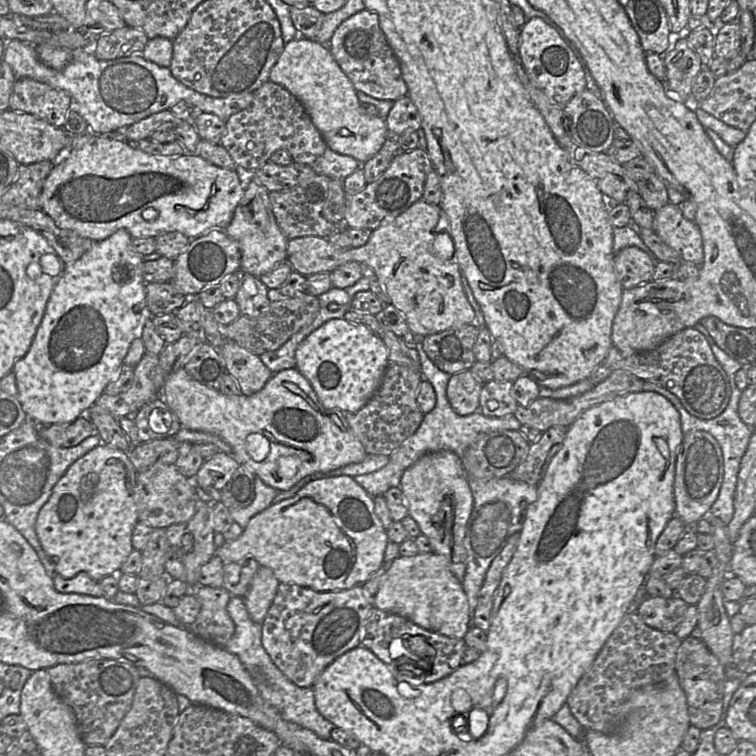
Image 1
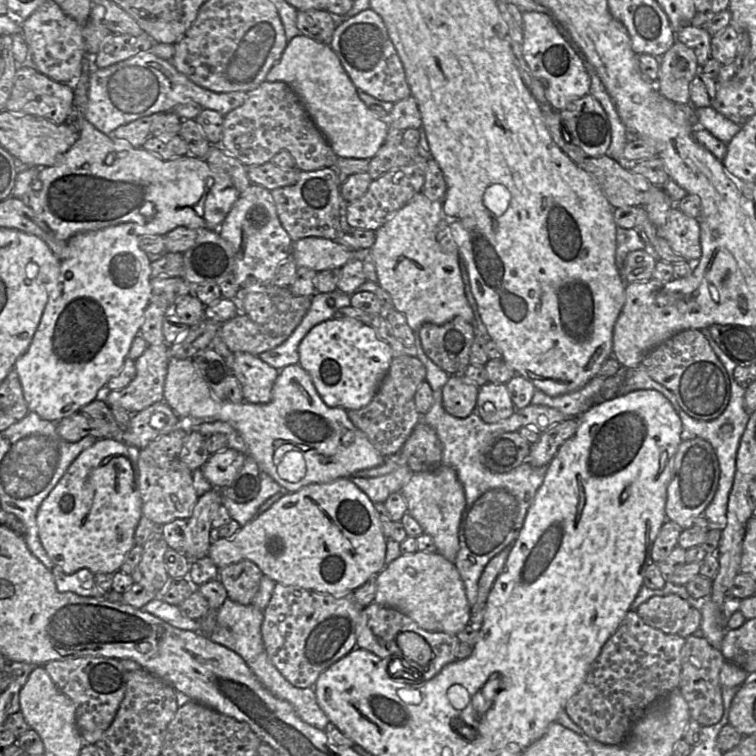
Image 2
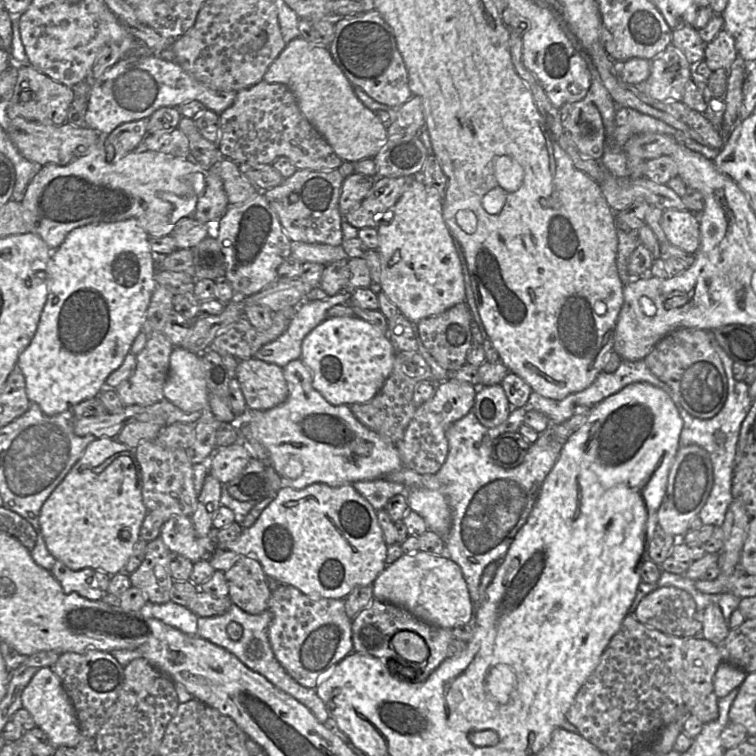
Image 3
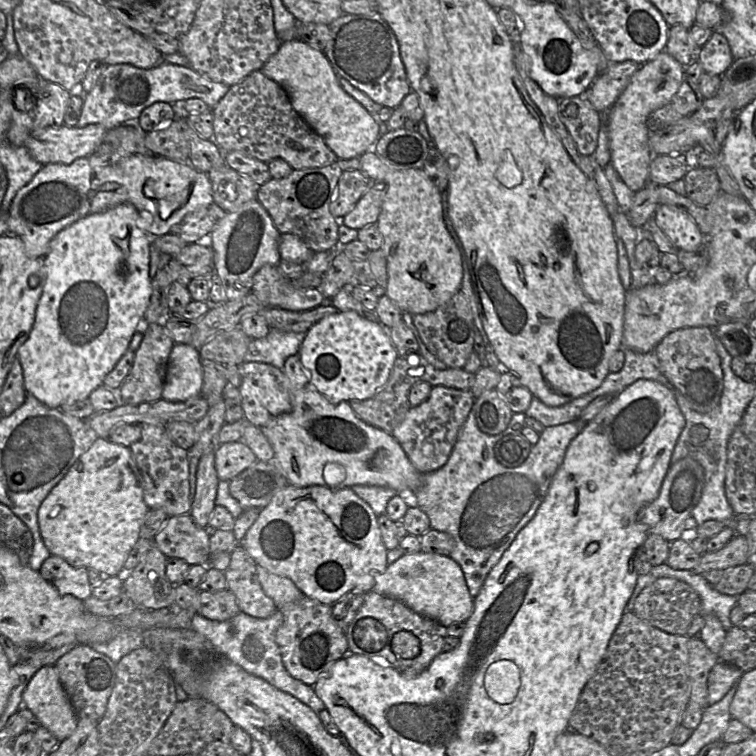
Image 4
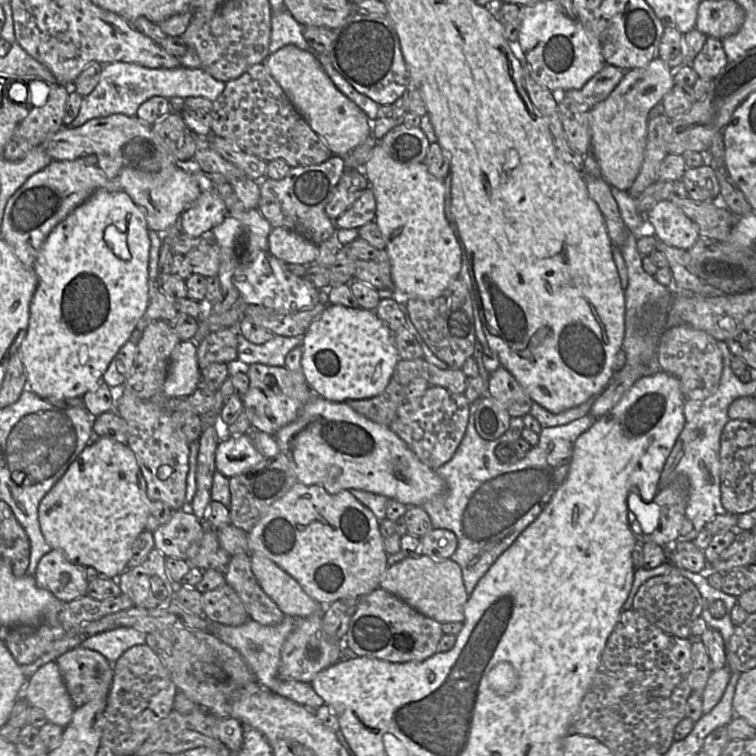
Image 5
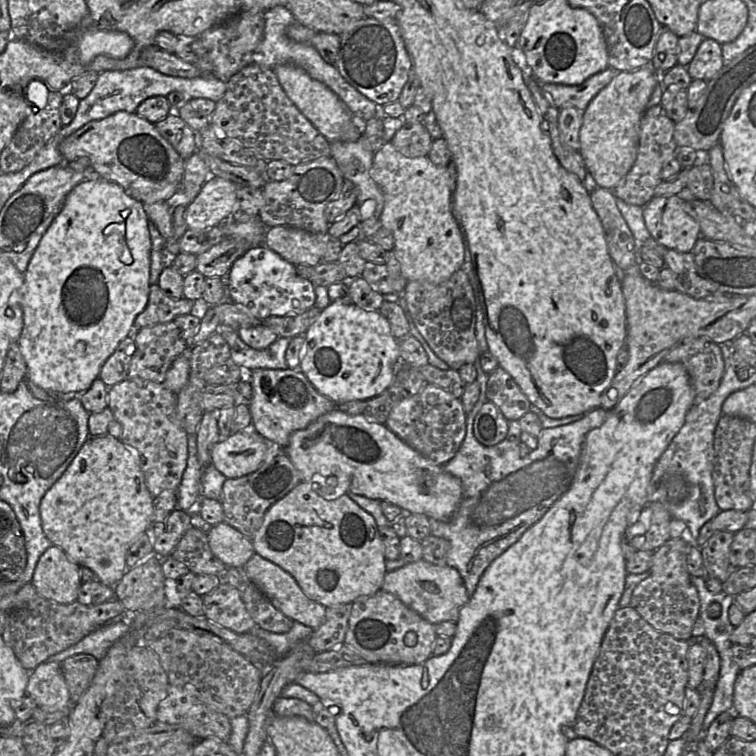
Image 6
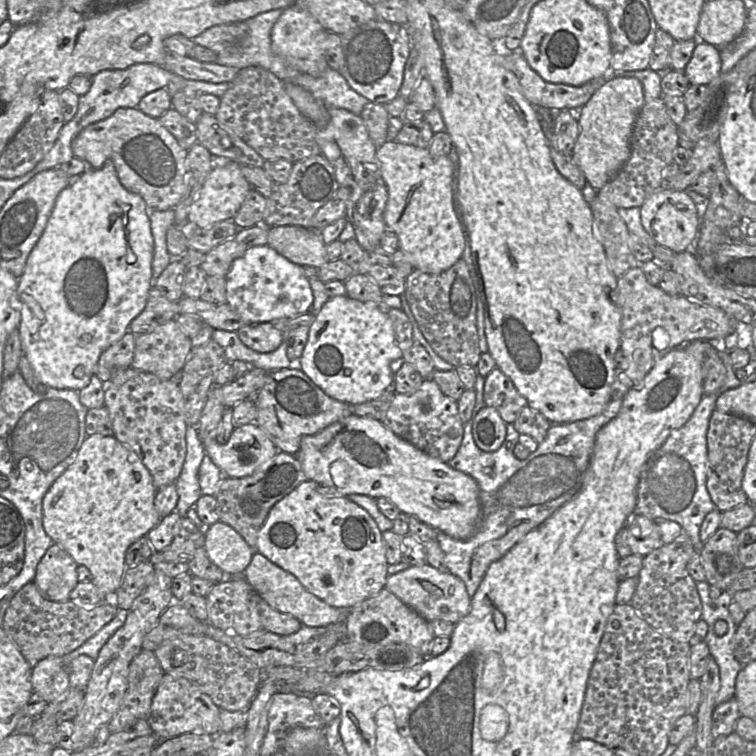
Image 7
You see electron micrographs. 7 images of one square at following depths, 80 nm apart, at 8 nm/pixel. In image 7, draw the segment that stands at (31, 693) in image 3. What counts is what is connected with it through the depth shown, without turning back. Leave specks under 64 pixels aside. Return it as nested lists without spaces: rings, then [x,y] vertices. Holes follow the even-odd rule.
[[[49,656],[32,668],[33,691],[48,704],[59,699],[70,688],[69,674],[62,656]]]

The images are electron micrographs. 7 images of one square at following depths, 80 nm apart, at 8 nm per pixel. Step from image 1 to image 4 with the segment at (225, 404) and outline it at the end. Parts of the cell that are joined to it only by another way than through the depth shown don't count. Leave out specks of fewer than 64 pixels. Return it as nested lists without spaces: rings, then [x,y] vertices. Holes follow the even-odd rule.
[[[174,344],[168,361],[162,398],[183,402],[202,394],[203,367],[198,349],[191,344]],[[299,353],[290,356],[284,364],[284,372],[289,379],[289,390],[291,393],[292,409],[284,414],[271,420],[265,427],[259,427],[269,440],[274,450],[273,462],[278,469],[287,478],[289,484],[298,487],[307,487],[311,485],[321,485],[332,490],[338,490],[345,487],[351,487],[353,485],[375,485],[381,487],[388,487],[394,489],[399,493],[415,493],[422,486],[423,474],[420,473],[411,464],[406,453],[397,440],[389,433],[373,427],[363,420],[361,420],[353,411],[349,402],[341,401],[339,403],[333,403],[329,401],[324,395],[322,395],[310,381],[310,374],[307,373],[307,369],[303,366]]]

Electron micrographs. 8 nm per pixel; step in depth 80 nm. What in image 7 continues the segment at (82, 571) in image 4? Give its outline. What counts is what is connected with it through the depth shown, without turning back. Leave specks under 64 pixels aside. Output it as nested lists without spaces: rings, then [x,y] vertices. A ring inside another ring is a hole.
[[[53,543],[37,565],[34,584],[47,599],[65,602],[78,584],[78,564],[58,544]]]

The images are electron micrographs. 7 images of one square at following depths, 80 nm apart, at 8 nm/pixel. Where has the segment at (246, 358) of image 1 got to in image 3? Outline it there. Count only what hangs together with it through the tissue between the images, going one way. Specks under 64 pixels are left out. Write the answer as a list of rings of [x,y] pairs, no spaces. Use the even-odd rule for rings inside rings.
[[[254,357],[239,360],[236,379],[248,409],[267,410],[283,403],[288,385],[283,368]]]

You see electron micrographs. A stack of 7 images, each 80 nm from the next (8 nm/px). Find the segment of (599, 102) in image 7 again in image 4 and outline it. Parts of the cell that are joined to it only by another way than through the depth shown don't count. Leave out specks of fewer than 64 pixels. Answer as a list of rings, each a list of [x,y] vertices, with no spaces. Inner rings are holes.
[[[667,52],[659,53],[653,60],[639,67],[607,113],[610,163],[633,192],[638,192],[649,183],[649,166],[654,157],[649,147],[650,115],[670,104],[684,80],[684,68]]]

